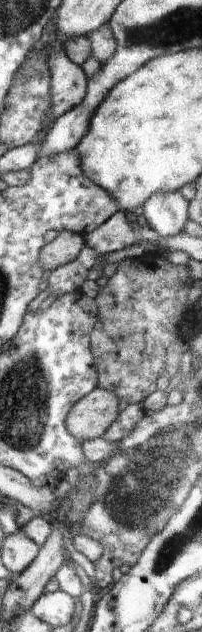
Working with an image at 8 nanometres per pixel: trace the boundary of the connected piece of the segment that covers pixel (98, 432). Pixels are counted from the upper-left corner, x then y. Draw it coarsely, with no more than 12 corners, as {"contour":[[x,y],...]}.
{"contour":[[101,387],[69,409],[69,434],[80,443],[103,436],[119,401]]}

